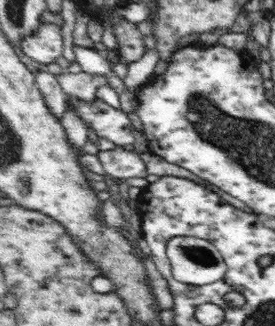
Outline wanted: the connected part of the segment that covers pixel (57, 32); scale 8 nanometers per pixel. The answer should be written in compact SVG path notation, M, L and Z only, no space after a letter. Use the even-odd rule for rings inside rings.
M44 23L21 40L21 50L44 66L62 56L62 27Z

